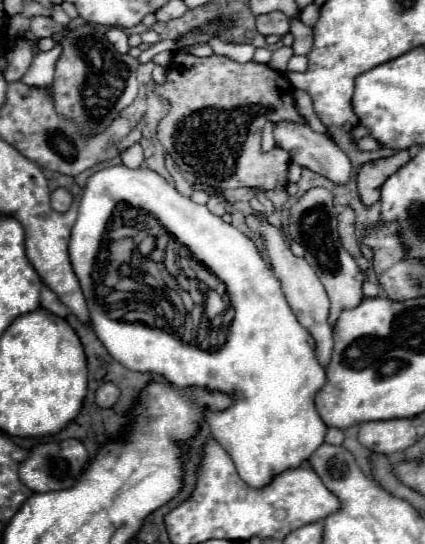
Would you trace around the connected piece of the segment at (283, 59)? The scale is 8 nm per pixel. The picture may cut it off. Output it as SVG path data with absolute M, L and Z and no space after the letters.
M280 47L280 49L276 49L276 51L272 53L272 61L270 61L268 65L270 65L272 69L284 73L284 71L286 71L286 63L288 63L288 59L290 59L292 55L294 55L294 53L292 53L292 47Z

